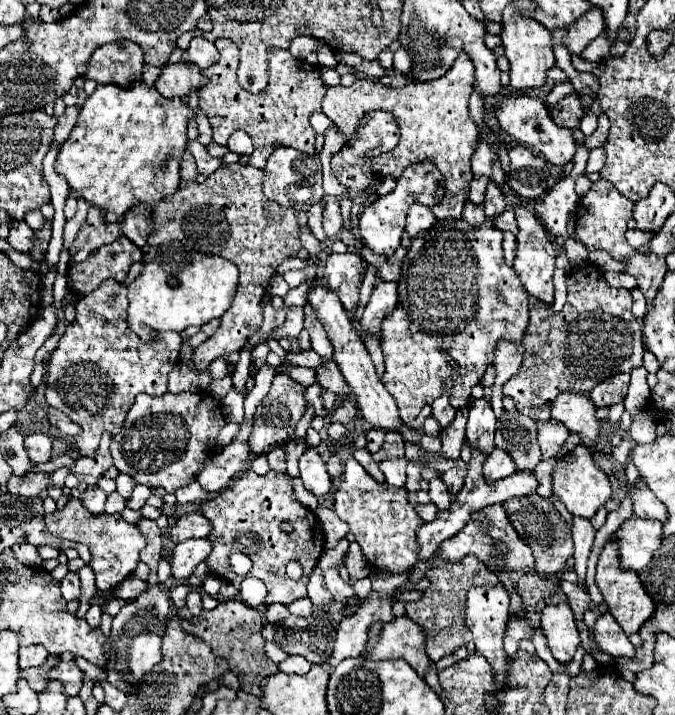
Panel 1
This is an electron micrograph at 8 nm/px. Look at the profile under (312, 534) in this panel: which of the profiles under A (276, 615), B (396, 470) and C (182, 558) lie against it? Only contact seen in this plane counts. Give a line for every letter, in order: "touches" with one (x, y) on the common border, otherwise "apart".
A: touches (279, 603)
B: apart
C: touches (211, 548)

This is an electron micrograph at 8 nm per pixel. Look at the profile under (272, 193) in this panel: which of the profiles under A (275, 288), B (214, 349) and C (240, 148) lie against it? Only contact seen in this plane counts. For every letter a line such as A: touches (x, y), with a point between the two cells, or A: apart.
A: apart
B: touches (271, 200)
C: apart

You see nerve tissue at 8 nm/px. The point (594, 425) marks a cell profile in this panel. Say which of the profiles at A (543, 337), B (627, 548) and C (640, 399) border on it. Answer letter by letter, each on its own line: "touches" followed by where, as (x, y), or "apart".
A: touches (562, 393)
B: apart
C: apart

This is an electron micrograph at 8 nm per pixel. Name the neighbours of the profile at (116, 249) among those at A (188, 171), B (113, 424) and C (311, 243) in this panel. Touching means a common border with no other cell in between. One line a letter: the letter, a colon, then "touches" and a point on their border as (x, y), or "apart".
A: apart
B: touches (108, 279)
C: apart

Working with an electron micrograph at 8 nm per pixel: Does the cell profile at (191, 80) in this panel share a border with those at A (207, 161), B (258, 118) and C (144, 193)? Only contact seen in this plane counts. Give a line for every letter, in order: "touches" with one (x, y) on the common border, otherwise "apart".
A: apart
B: touches (205, 82)
C: touches (167, 97)

